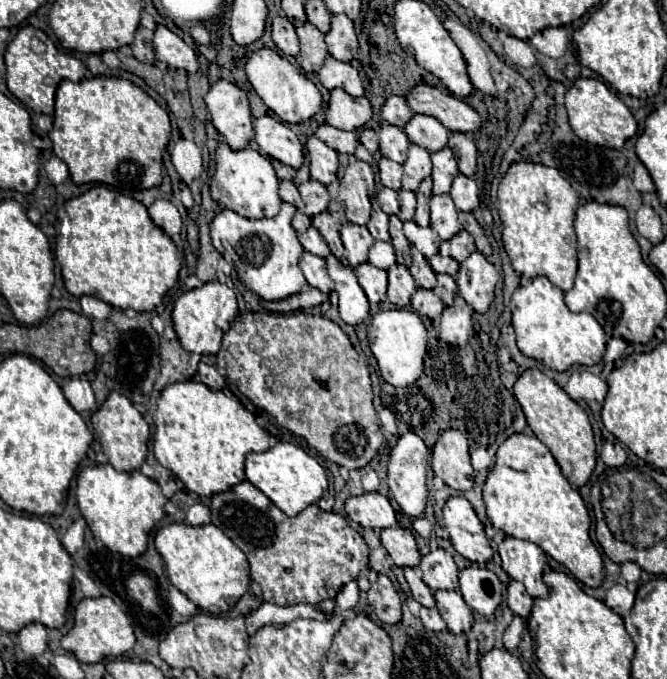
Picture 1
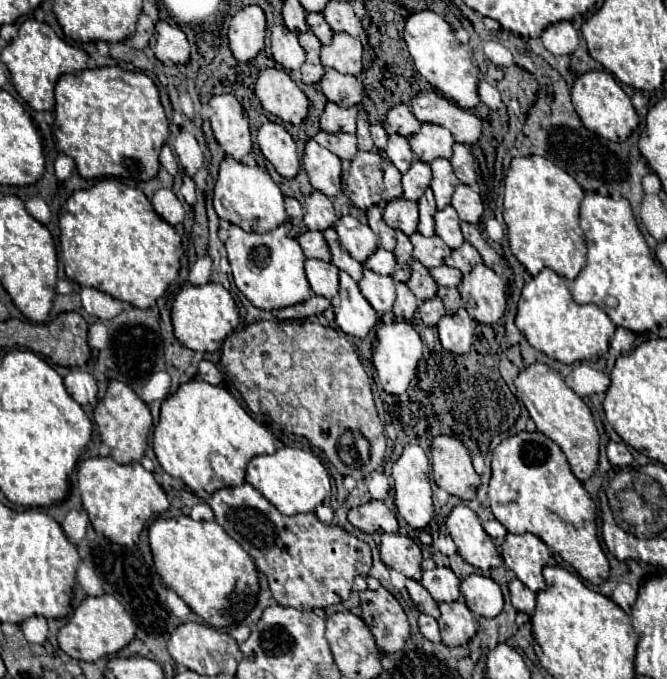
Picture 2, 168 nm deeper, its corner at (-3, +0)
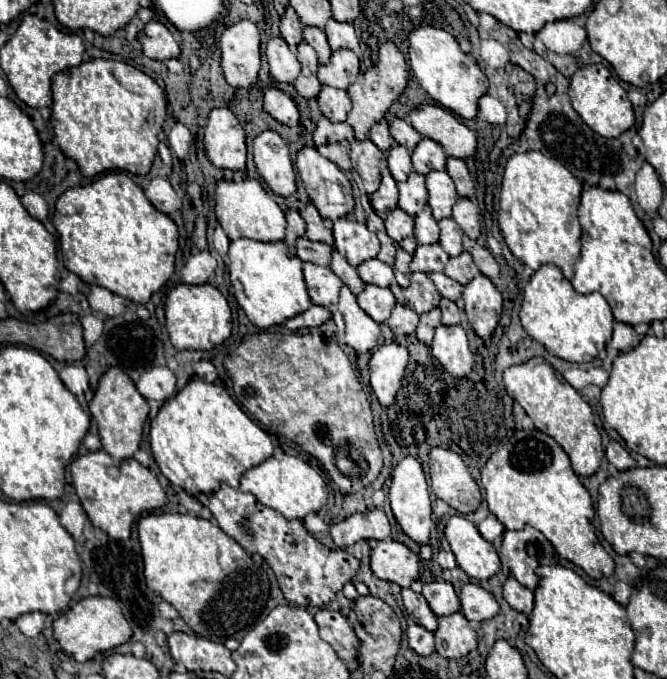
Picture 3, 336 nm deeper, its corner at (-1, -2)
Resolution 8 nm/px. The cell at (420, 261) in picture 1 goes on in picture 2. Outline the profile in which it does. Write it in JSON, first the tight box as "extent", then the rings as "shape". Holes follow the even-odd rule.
{"extent":[407,260,437,302],"shape":[[[415,260],[411,264],[411,268],[413,268],[413,272],[411,272],[411,278],[407,280],[407,286],[413,290],[413,294],[417,296],[417,300],[423,302],[423,300],[433,298],[437,294],[437,284],[431,278],[429,270],[419,260]]]}

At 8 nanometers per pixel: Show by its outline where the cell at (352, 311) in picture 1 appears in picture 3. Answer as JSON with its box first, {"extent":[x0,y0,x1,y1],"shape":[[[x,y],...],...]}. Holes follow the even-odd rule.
{"extent":[333,286,381,354],"shape":[[[345,286],[341,288],[337,312],[339,314],[333,314],[333,322],[337,324],[335,336],[341,344],[351,346],[359,354],[377,346],[381,334],[379,324],[359,308],[355,296]]]}

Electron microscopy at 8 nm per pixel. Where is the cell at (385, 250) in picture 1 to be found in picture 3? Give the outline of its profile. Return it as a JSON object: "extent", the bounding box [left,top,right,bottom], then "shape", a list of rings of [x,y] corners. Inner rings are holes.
{"extent":[357,258,395,288],"shape":[[[377,258],[359,264],[357,266],[357,274],[361,276],[361,280],[365,284],[375,284],[375,286],[383,286],[383,288],[387,288],[391,282],[395,282],[393,268],[387,266],[387,264],[383,264]]]}

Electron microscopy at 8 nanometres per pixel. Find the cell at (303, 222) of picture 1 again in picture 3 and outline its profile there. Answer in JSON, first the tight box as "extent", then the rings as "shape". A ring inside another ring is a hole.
{"extent":[285,210,305,252],"shape":[[[289,210],[287,212],[287,236],[285,242],[289,246],[291,252],[295,252],[295,240],[305,236],[305,220],[301,218],[301,214],[297,210]]]}

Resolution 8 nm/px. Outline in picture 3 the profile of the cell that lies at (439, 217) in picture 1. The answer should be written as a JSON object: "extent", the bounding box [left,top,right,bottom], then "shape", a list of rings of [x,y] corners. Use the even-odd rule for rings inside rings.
{"extent":[439,218,463,256],"shape":[[[445,218],[439,222],[439,230],[441,230],[439,244],[443,246],[443,250],[449,256],[459,256],[463,252],[463,248],[461,248],[463,232],[457,228],[457,222],[453,218]]]}

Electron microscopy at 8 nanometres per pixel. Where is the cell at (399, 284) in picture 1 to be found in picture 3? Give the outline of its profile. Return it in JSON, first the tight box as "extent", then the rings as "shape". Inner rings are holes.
{"extent":[387,304,419,336],"shape":[[[397,304],[395,310],[391,312],[391,318],[387,320],[387,326],[393,330],[395,336],[409,336],[409,334],[415,334],[417,322],[419,322],[419,314],[417,312]]]}

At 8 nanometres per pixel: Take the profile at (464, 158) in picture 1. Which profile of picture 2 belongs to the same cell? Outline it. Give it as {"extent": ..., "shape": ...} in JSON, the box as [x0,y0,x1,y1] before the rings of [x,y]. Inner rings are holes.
{"extent":[451,144,477,184],"shape":[[[453,144],[453,156],[451,156],[451,164],[455,170],[455,176],[463,182],[463,184],[475,184],[477,176],[475,176],[475,160],[471,156],[471,152],[467,150],[467,146],[463,144]]]}

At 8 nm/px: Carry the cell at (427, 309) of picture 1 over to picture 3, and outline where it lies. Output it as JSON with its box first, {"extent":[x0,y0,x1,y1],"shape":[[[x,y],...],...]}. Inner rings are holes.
{"extent":[417,308,441,344],"shape":[[[433,308],[429,310],[427,314],[421,314],[421,320],[419,320],[419,326],[417,326],[417,338],[423,342],[423,344],[431,344],[433,340],[433,332],[435,328],[441,324],[441,310],[439,308]]]}

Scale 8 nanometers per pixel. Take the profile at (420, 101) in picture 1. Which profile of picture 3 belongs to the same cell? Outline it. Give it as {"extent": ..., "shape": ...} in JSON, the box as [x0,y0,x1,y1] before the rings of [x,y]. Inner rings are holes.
{"extent":[409,104,475,158],"shape":[[[425,104],[411,110],[409,122],[421,136],[441,144],[447,156],[469,158],[475,154],[475,132],[469,130],[453,112],[437,104]]]}

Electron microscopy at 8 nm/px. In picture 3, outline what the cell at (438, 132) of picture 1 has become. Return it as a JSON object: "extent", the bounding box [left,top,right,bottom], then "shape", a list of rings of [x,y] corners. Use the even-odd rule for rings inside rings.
{"extent":[411,138,447,176],"shape":[[[423,138],[417,144],[411,158],[413,158],[415,172],[421,176],[427,176],[431,170],[445,170],[445,158],[447,156],[445,156],[443,148],[429,138]]]}

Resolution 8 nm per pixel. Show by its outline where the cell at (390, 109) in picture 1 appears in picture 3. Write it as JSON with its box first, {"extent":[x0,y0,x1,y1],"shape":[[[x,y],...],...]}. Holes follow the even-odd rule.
{"extent":[389,118,423,150],"shape":[[[401,118],[391,120],[389,132],[391,132],[391,136],[397,140],[397,144],[405,146],[407,150],[413,150],[413,148],[421,142],[421,138],[423,138],[407,120],[401,120]]]}

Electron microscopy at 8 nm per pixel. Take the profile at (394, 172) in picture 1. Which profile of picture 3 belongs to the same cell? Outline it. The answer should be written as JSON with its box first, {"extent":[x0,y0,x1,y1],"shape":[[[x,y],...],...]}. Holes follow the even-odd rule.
{"extent":[369,170,397,212],"shape":[[[383,170],[381,176],[383,178],[381,178],[379,190],[369,196],[371,198],[371,206],[377,212],[385,212],[385,210],[397,208],[397,182],[393,180],[393,176],[391,176],[389,170]]]}

